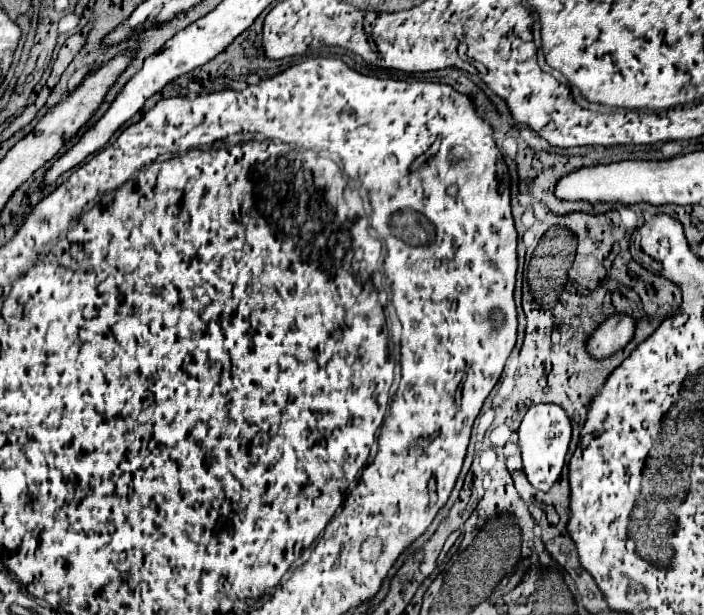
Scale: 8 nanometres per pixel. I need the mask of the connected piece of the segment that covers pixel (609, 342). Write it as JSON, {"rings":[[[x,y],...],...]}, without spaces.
{"rings":[[[614,315],[610,321],[602,323],[602,329],[598,329],[598,333],[594,333],[588,349],[590,349],[590,353],[594,353],[594,357],[606,357],[606,355],[622,349],[622,345],[626,345],[626,341],[630,341],[632,333],[634,333],[632,319]]]}

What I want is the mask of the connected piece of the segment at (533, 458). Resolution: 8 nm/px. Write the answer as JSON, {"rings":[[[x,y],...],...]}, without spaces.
{"rings":[[[552,403],[534,405],[526,411],[520,423],[518,435],[520,435],[520,447],[522,447],[522,463],[524,463],[524,471],[530,485],[540,491],[548,491],[554,485],[554,481],[560,477],[568,443],[570,443],[570,435],[572,435],[572,427],[570,427],[570,419],[566,411]]]}

